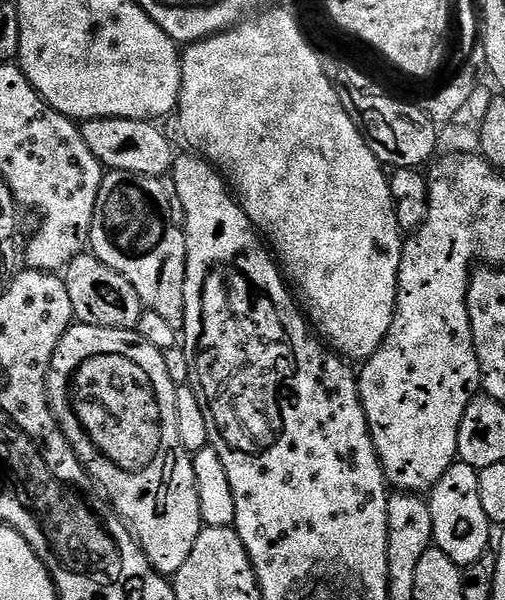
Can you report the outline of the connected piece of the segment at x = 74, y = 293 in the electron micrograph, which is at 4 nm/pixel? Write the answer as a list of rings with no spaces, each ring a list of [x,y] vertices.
[[[83,253],[66,266],[64,278],[77,322],[121,331],[137,328],[144,312],[142,299],[134,286],[116,273],[116,269],[108,269],[108,265],[101,263],[92,253]]]

